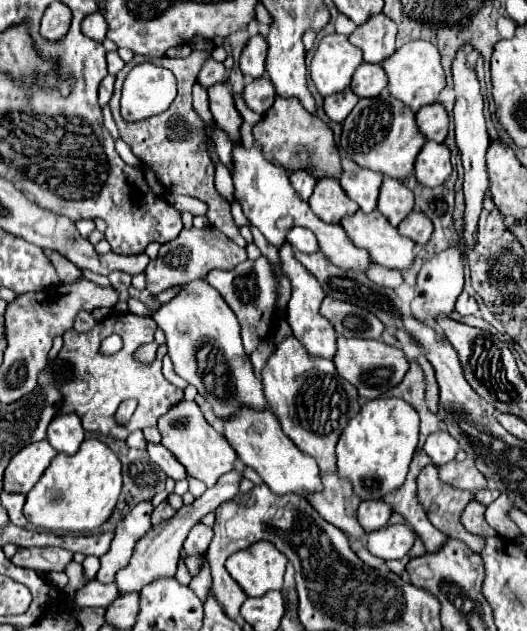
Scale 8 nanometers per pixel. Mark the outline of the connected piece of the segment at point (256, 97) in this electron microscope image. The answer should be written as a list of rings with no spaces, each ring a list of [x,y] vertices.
[[[258,77],[258,79],[252,79],[246,87],[244,87],[244,101],[246,105],[254,111],[254,113],[266,113],[272,103],[274,103],[274,85],[270,79],[264,79],[264,77]]]

